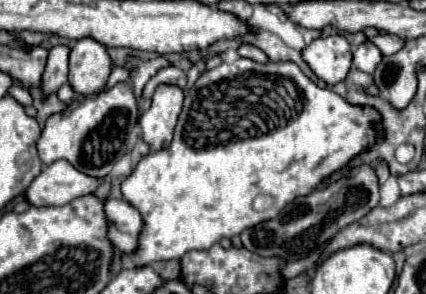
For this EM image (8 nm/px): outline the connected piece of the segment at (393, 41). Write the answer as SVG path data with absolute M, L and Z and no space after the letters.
M379 34L375 38L369 38L373 44L377 44L385 54L395 54L399 48L403 48L403 40L399 40L397 36L391 36L391 34Z

